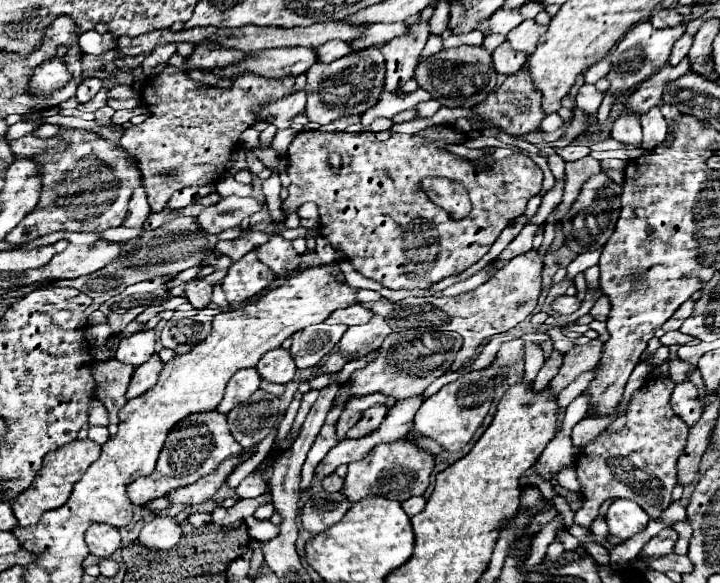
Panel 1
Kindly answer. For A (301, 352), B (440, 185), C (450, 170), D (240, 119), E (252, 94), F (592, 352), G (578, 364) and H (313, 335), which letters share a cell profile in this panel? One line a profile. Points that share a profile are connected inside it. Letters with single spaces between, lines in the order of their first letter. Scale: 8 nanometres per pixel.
A H
B
C
D E
F G

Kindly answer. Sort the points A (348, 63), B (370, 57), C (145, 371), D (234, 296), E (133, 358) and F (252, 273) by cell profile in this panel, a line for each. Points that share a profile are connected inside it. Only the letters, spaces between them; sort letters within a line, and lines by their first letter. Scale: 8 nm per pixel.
A B
C
D F
E

